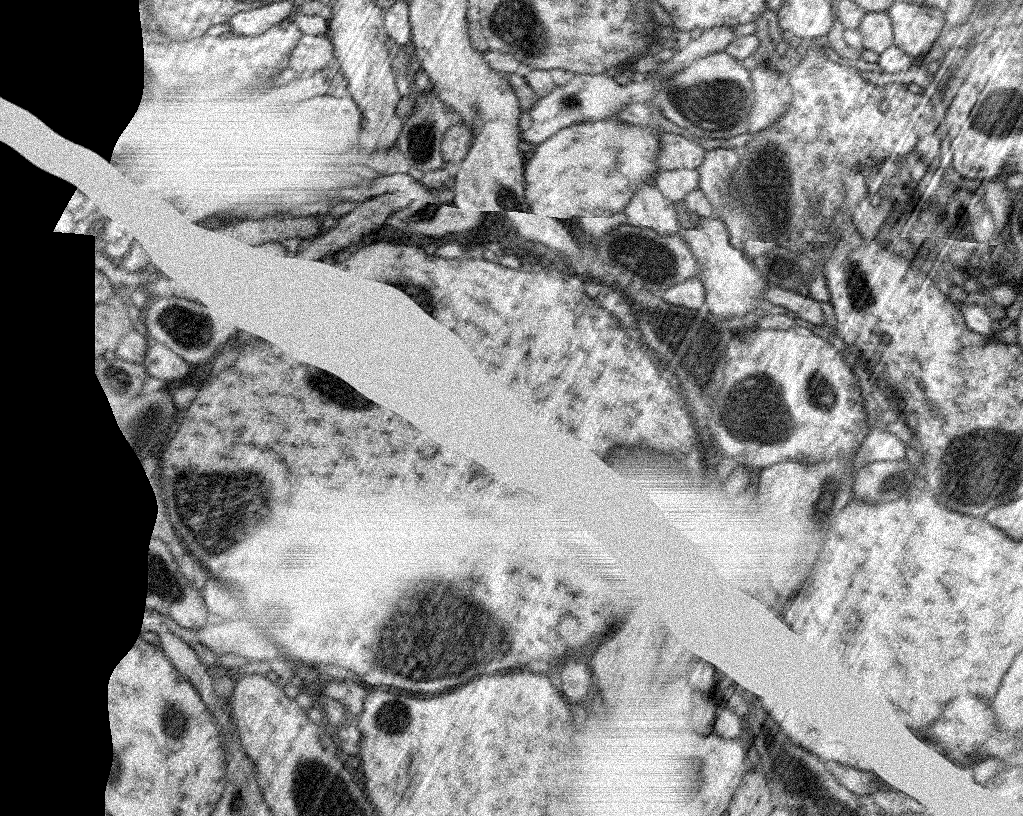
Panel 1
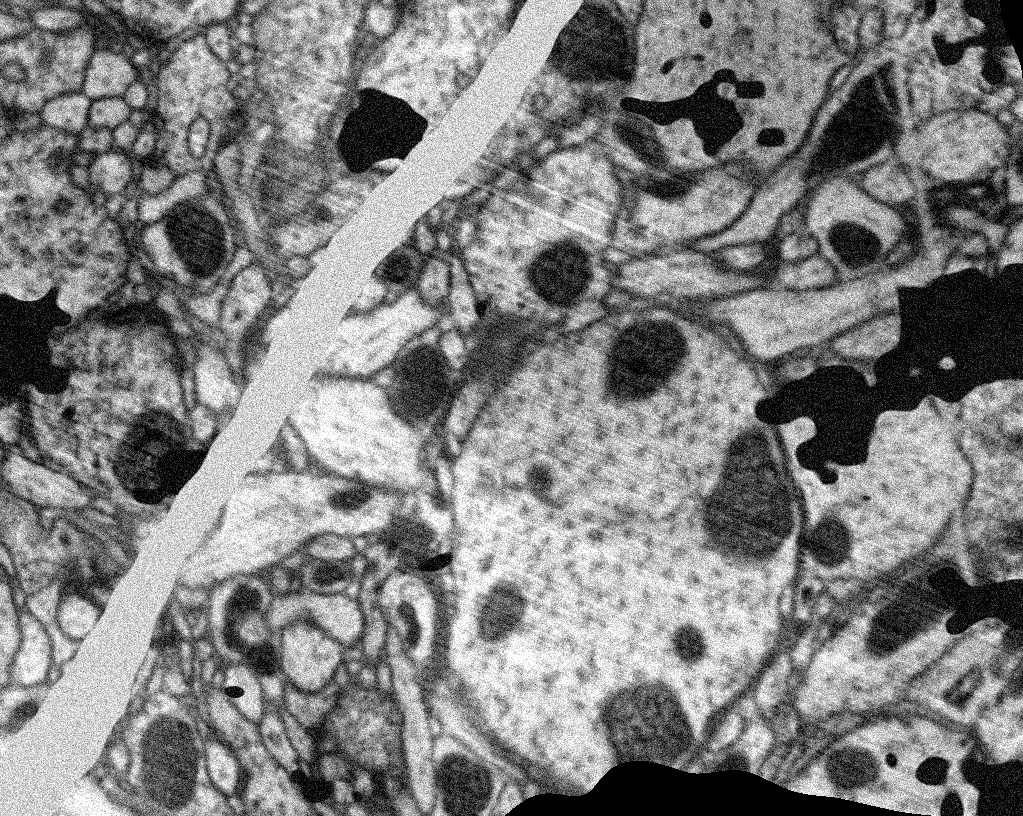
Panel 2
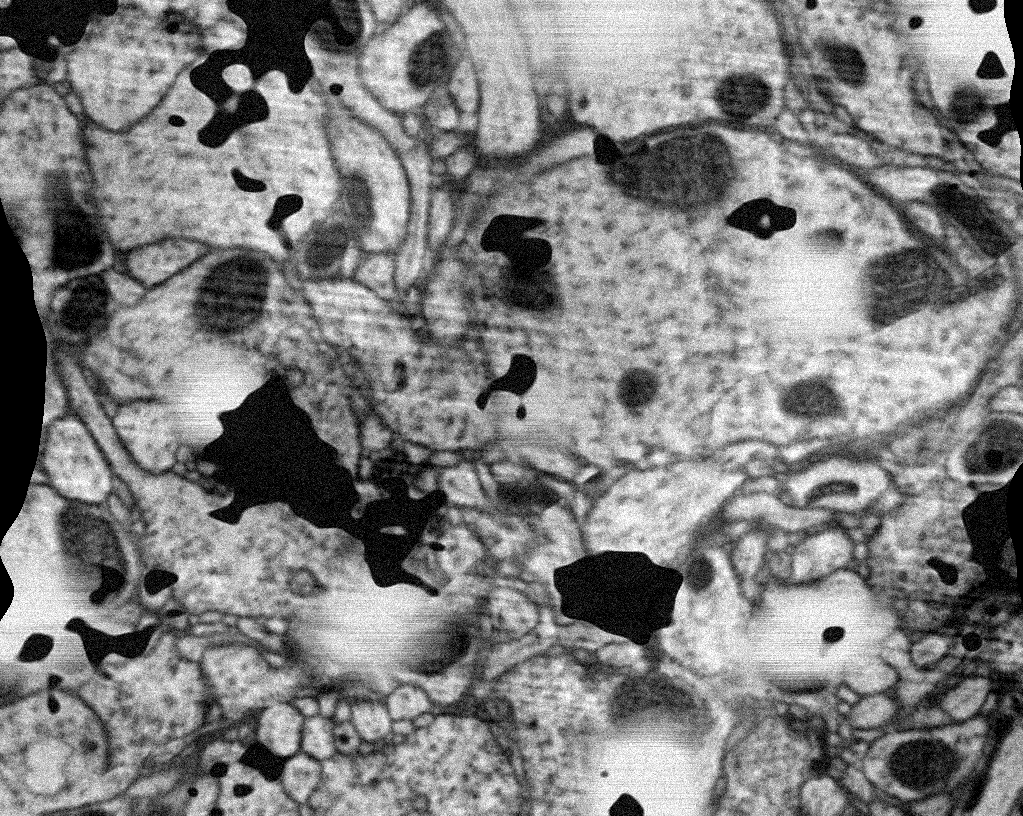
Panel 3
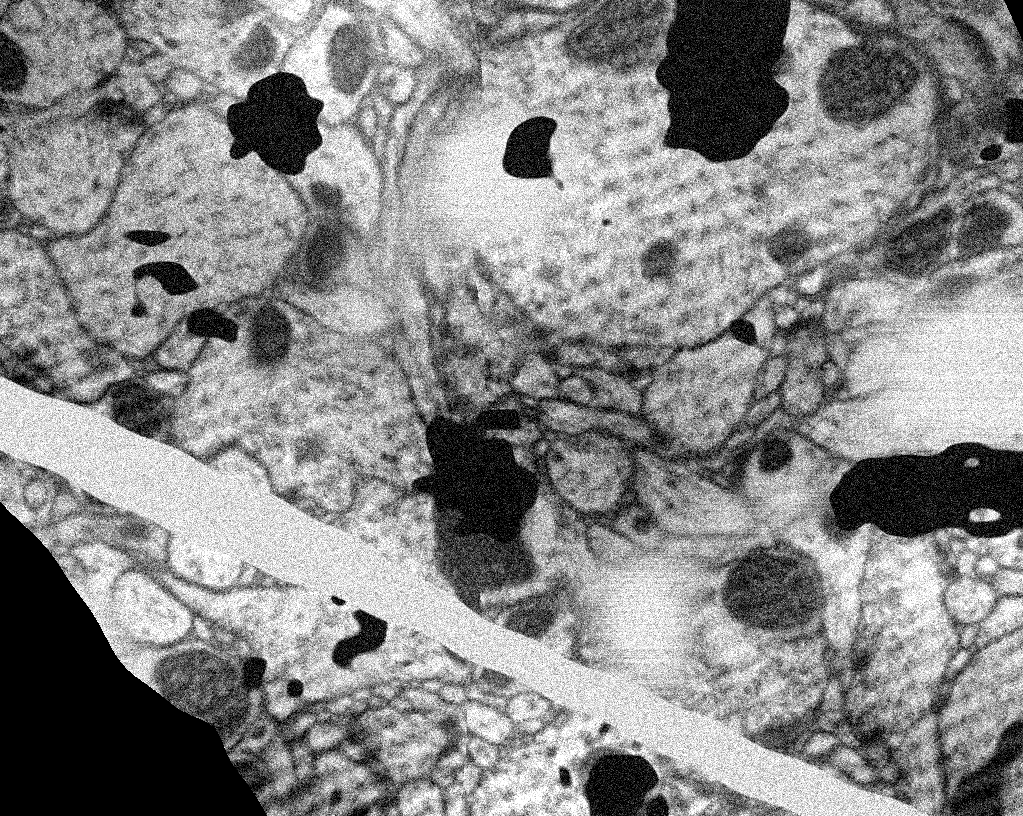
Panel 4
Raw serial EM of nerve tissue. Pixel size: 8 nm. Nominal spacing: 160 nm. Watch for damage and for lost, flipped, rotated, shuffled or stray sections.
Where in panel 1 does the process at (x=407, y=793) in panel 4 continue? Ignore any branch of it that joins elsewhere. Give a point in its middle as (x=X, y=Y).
(x=916, y=30)

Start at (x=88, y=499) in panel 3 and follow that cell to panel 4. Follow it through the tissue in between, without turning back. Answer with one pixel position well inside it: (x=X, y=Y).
(x=147, y=613)

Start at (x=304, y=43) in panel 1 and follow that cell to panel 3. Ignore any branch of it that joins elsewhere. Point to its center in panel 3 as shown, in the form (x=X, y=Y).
(x=864, y=672)

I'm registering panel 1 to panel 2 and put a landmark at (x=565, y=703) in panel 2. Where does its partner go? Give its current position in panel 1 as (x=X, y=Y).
(x=266, y=437)

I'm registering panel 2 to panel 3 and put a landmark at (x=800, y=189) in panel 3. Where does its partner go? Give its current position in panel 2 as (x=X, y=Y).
(x=742, y=607)

